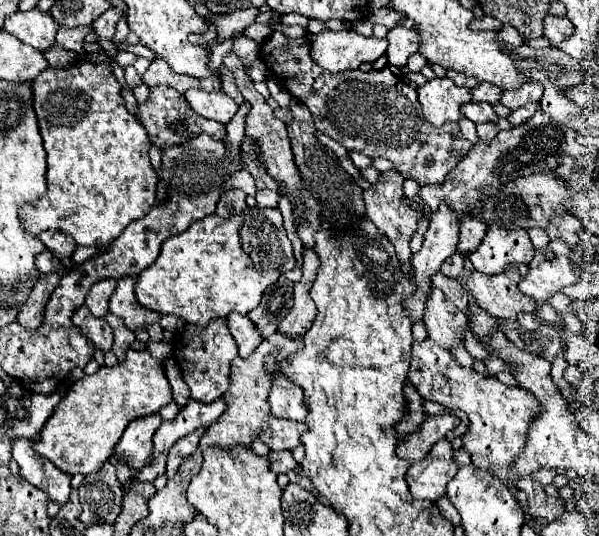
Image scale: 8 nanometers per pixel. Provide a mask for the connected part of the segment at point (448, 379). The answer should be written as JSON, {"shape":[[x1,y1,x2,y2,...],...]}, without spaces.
{"shape":[[430,341,412,343,412,365,408,371,408,381,416,383,416,389,424,399,438,401,468,415,470,427,468,433,464,433,462,441,464,449,472,457,472,465,498,477,514,493,524,513,528,513,528,497,512,479,512,465,526,447,528,427,540,415,540,401,522,387,508,387,496,377,482,377,474,369,460,367,450,353,444,353,444,349,436,349,436,345,432,345]]}

